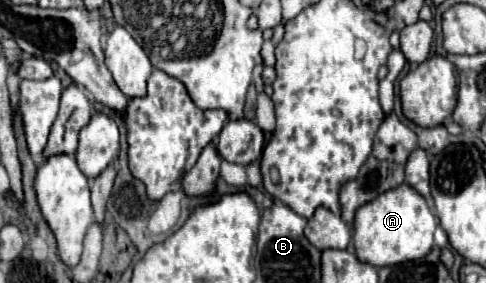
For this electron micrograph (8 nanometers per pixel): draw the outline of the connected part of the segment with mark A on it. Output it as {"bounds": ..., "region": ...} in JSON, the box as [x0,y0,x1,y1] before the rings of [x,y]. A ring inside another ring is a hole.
{"bounds":[354,184,436,266],"region":[[[400,184],[390,192],[384,192],[374,200],[374,204],[366,204],[362,212],[354,218],[354,244],[356,256],[362,262],[372,266],[394,266],[408,260],[418,260],[430,252],[434,246],[434,230],[436,216],[430,212],[422,194],[418,194],[410,184]]]}

